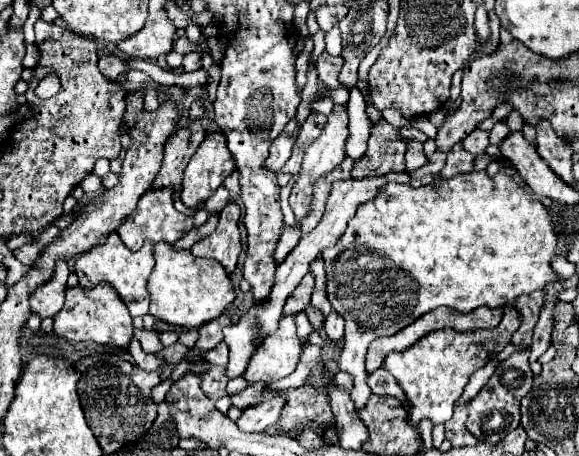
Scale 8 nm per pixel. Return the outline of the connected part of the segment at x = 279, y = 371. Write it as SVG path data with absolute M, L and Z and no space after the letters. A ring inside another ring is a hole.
M282 317L280 327L270 333L252 355L244 373L248 383L274 383L294 373L302 353L294 317Z

